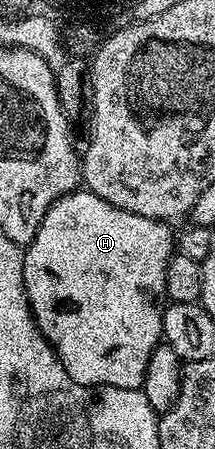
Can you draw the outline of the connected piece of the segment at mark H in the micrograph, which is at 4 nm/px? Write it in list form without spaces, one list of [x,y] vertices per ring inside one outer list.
[[[87,189],[72,191],[70,195],[61,195],[47,209],[39,229],[33,240],[24,248],[23,281],[27,293],[27,301],[33,310],[33,320],[41,330],[41,336],[49,342],[49,346],[57,355],[57,360],[67,369],[67,373],[79,385],[84,387],[118,387],[119,389],[140,389],[147,373],[147,361],[151,361],[151,353],[158,343],[162,342],[161,313],[162,308],[157,307],[153,300],[153,291],[164,292],[165,274],[169,260],[175,254],[175,231],[172,231],[168,222],[151,217],[139,217],[135,213],[127,213],[91,193]]]

